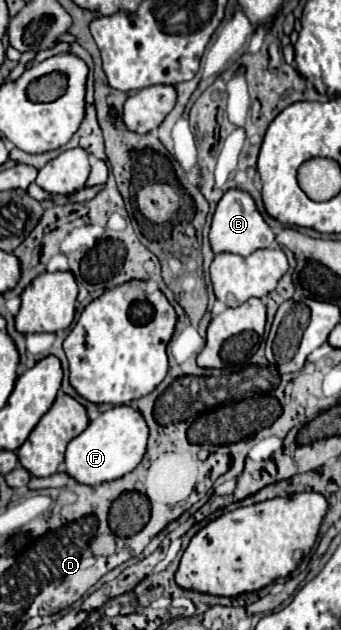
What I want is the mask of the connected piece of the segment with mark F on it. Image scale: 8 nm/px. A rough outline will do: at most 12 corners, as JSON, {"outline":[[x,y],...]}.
{"outline":[[113,406],[69,442],[65,472],[87,486],[141,462],[149,428]]}

